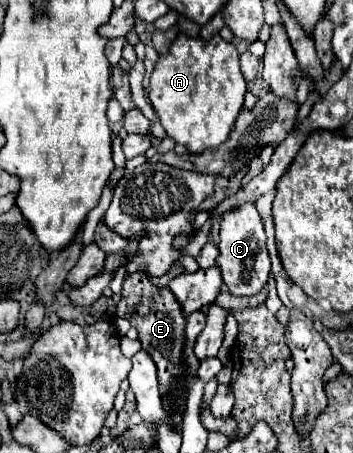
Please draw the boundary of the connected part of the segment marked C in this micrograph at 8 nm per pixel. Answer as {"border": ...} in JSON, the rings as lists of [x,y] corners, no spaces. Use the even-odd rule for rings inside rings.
{"border":[[[245,203],[223,215],[217,247],[219,247],[217,267],[221,269],[221,277],[223,277],[223,283],[227,285],[229,293],[255,295],[265,287],[269,269],[271,269],[271,261],[269,261],[269,253],[265,247],[263,221],[253,203]]]}

